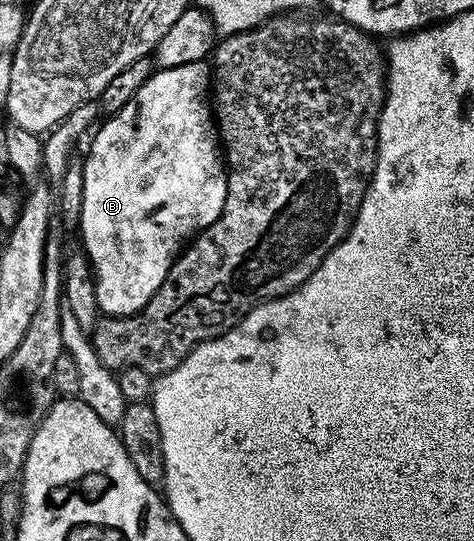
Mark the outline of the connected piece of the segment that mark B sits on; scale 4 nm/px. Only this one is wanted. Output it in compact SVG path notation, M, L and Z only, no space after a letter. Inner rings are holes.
M207 62L191 63L190 65L178 65L177 67L165 67L153 70L148 79L122 105L117 115L109 115L99 124L100 132L93 134L92 148L84 160L84 184L82 185L82 209L78 230L82 235L84 253L87 255L89 264L95 277L95 293L101 314L112 316L128 316L138 313L158 293L158 285L166 281L166 273L171 269L178 252L187 247L200 232L205 231L222 213L222 205L226 201L228 192L228 176L226 174L226 159L222 154L222 144L218 138L218 128L214 118L214 107L210 102L210 67Z

